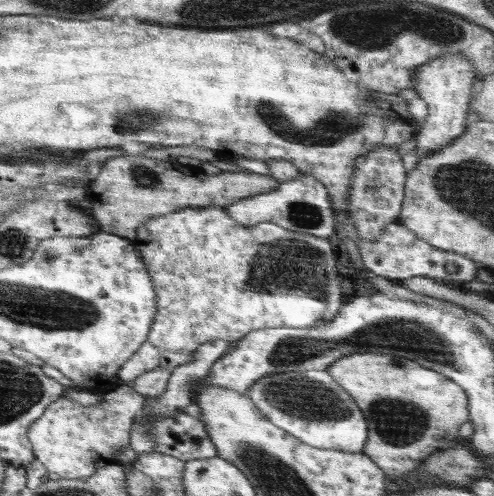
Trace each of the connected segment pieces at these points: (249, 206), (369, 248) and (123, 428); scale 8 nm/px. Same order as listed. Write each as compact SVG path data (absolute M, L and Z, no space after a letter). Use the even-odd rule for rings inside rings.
M299 173L294 180L278 181L278 188L234 202L226 207L226 212L236 224L246 228L256 226L258 222L270 222L298 234L310 234L326 239L336 231L334 208L328 190L310 174Z
M350 216L344 217L340 232L354 241L358 252L362 255L362 264L368 272L387 278L390 281L400 282L422 275L439 282L448 278L458 282L465 282L471 281L474 276L477 276L474 262L470 262L468 258L464 258L460 254L454 254L452 251L437 249L428 244L428 242L416 237L416 233L398 221L392 221L386 225L382 233L380 233L380 237L374 239L374 241L372 239L364 239L364 237L360 238L360 235L354 230ZM446 262L454 262L458 266L456 273L453 275L448 274L446 269L444 269Z
M129 384L116 385L104 394L99 394L93 406L83 406L69 398L59 398L43 416L36 420L27 433L28 441L35 453L35 458L40 461L50 473L58 474L62 478L90 478L98 468L107 464L114 464L116 452L124 450L129 444L130 428L135 417L143 408L145 398L134 392Z

